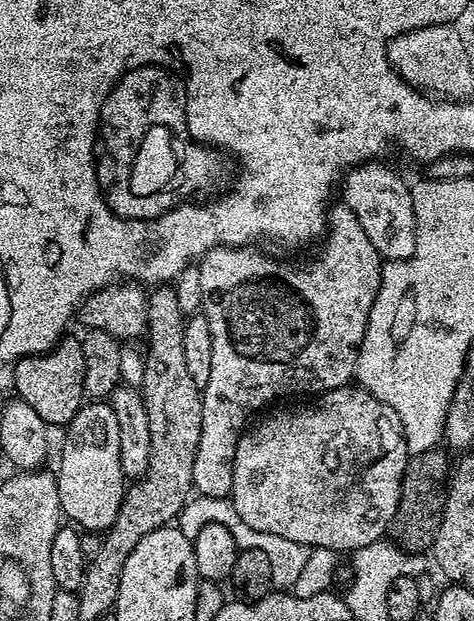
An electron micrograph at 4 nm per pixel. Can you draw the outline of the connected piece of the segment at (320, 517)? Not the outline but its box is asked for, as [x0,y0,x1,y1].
[229,384,412,555]

